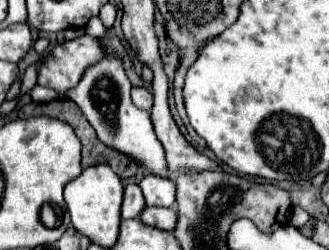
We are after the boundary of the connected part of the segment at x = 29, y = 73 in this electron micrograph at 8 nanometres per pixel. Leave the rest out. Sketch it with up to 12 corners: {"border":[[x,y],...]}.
{"border":[[36,64],[26,68],[22,76],[20,96],[36,86]]}

